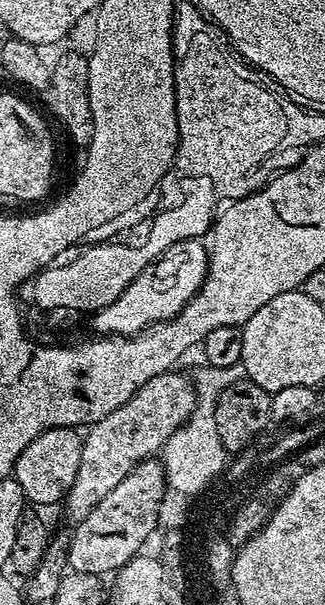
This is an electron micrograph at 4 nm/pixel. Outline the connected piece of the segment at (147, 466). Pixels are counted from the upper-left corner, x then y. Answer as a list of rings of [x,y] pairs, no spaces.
[[[157,458],[137,463],[132,473],[128,473],[128,477],[124,477],[124,481],[120,481],[120,485],[116,485],[116,489],[112,489],[112,493],[108,493],[108,497],[104,497],[104,501],[100,501],[96,509],[73,528],[69,570],[99,577],[118,572],[139,554],[145,539],[156,531],[158,510],[167,491],[166,469]]]

